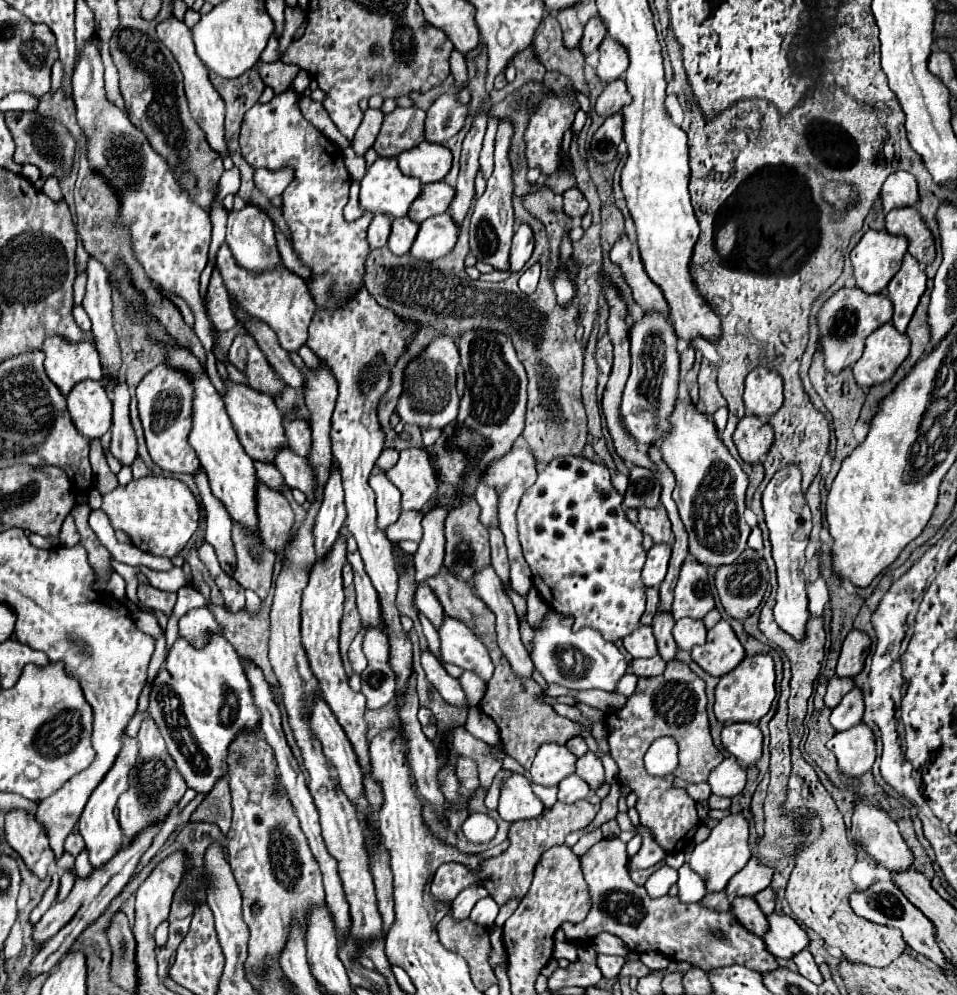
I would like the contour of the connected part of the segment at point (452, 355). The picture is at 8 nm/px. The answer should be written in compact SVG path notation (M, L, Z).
M439 334L431 340L431 344L417 356L413 358L403 376L403 392L397 402L397 416L405 424L413 426L423 426L423 428L443 428L449 422L455 420L457 408L459 408L459 396L455 390L455 380L457 380L457 366L459 366L459 350L451 336Z

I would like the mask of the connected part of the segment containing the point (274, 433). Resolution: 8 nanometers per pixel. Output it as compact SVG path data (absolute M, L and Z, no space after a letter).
M225 382L227 386L227 396L225 396L225 406L227 406L227 414L235 426L235 432L239 436L239 442L243 444L245 452L259 462L267 462L273 464L275 456L279 450L283 450L283 446L287 448L287 438L285 438L285 428L283 428L283 416L279 414L275 402L271 396L257 392L249 386L241 386L235 382Z

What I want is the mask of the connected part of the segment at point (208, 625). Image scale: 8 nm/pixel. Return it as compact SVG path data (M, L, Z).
M205 610L188 612L179 620L178 627L179 635L184 637L193 648L203 648L211 634L223 635L221 626Z

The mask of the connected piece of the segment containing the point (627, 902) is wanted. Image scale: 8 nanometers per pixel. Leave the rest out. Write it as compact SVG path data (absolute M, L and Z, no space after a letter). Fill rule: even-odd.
M619 838L601 840L581 858L581 868L591 890L593 906L583 922L565 922L561 926L567 942L589 944L599 932L609 932L619 936L625 946L637 954L657 950L675 962L689 962L705 972L731 964L745 964L761 974L779 968L777 958L767 952L763 938L743 928L731 912L715 912L703 904L683 904L677 896L663 896L657 900L649 898L647 890L639 888L629 878L627 862L629 856L625 852L625 844ZM711 930L721 930L725 934L723 940L711 938Z

